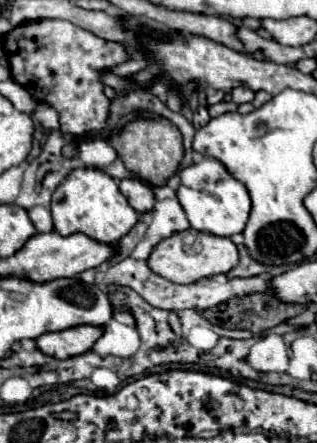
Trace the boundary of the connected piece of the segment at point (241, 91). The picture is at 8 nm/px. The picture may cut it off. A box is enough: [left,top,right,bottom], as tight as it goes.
[231,88,255,104]

